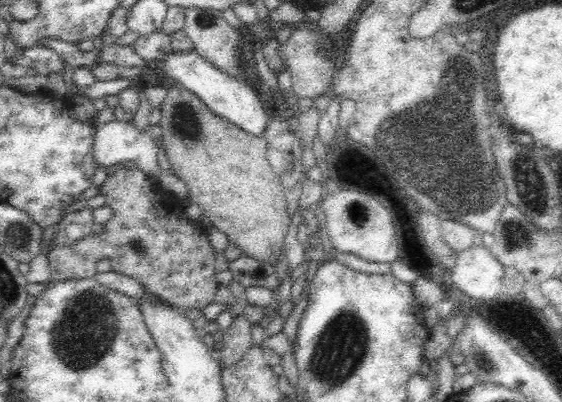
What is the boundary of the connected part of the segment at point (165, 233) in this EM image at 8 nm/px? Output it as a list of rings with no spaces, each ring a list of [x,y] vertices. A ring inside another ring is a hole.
[[[138,167],[117,169],[112,176],[108,176],[101,187],[101,195],[106,198],[105,205],[112,208],[112,219],[106,223],[101,233],[83,237],[74,245],[51,249],[47,256],[50,263],[50,279],[40,284],[29,283],[28,294],[39,296],[44,288],[47,288],[45,285],[48,282],[64,281],[66,278],[94,278],[96,264],[100,260],[108,259],[112,265],[112,271],[138,280],[146,289],[179,309],[203,310],[208,303],[212,303],[219,286],[215,278],[216,252],[206,238],[206,228],[202,223],[193,222],[180,211],[171,213],[172,197],[168,193],[154,191],[154,184]],[[162,197],[164,201],[170,199],[168,211],[162,205]]]

